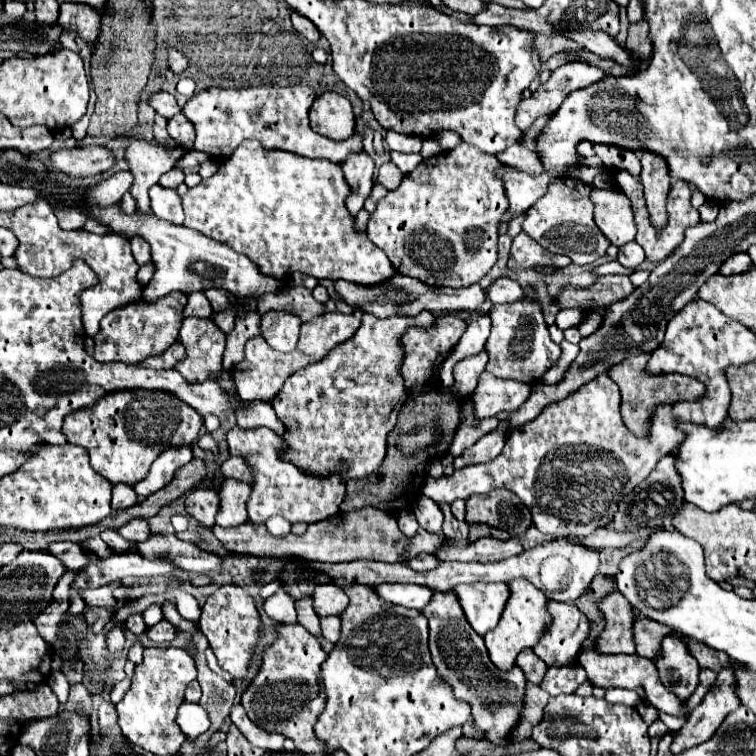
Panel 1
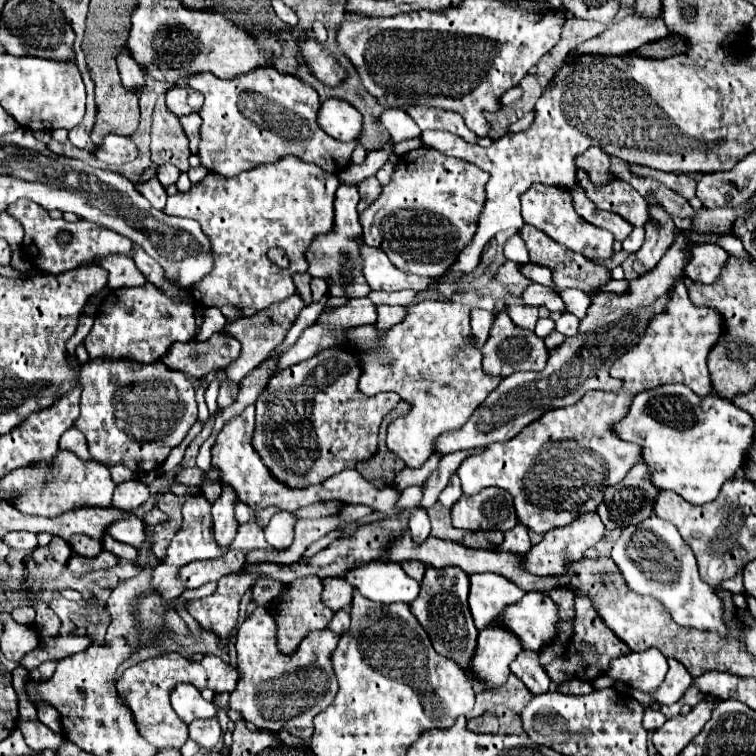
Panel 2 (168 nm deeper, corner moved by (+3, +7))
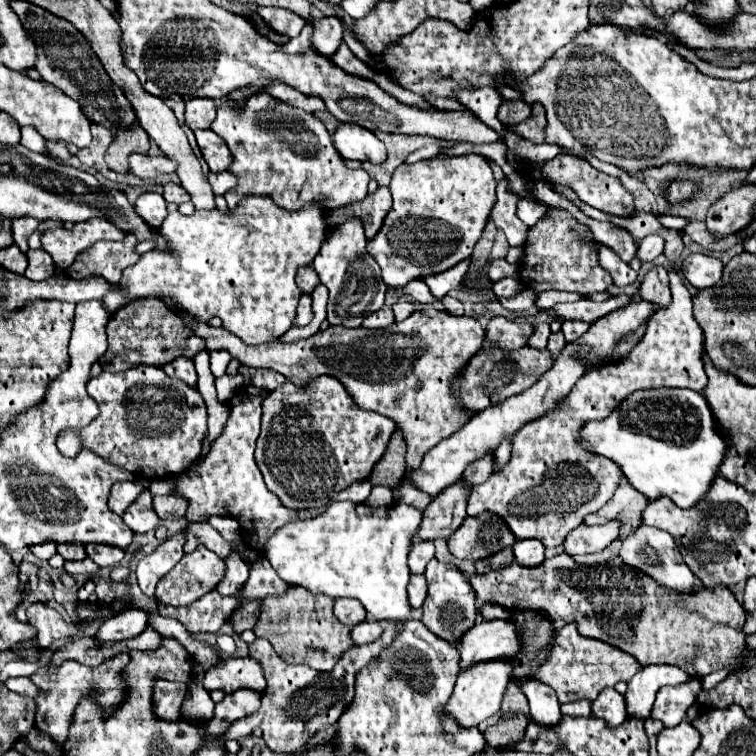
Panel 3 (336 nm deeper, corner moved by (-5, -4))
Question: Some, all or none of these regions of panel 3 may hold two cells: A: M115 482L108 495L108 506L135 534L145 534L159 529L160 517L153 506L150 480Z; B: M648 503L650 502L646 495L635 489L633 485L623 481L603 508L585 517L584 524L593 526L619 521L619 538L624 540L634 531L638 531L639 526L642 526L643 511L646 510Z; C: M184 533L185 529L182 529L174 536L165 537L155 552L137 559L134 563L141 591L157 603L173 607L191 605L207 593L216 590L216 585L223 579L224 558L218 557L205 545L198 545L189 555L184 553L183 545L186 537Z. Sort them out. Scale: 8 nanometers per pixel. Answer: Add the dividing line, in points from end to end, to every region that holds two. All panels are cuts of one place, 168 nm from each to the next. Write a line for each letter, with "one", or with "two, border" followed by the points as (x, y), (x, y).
A: two, border (149, 490), (145, 489), (122, 515)
B: one
C: two, border (185, 553), (156, 583), (153, 599)

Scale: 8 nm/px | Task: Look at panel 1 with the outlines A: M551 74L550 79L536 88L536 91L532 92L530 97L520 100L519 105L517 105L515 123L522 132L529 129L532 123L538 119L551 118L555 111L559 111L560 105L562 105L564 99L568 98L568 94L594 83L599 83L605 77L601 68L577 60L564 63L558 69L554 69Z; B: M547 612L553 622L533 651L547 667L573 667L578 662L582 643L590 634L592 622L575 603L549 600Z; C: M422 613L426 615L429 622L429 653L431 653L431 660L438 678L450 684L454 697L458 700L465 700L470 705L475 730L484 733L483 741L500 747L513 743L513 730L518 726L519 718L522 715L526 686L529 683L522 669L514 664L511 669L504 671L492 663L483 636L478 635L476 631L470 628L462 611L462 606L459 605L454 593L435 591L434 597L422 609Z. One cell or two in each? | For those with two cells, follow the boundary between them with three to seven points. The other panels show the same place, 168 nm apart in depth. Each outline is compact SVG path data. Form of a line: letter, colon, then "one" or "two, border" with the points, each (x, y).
A: one
B: one
C: one

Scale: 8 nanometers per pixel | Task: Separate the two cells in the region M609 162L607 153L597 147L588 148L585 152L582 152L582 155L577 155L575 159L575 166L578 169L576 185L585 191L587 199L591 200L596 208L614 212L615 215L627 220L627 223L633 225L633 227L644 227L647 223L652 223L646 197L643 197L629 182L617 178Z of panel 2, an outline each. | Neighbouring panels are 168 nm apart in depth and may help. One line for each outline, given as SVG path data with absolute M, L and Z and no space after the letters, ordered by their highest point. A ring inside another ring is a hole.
M597 147L588 148L582 155L577 155L575 166L589 175L595 187L601 187L616 178L609 164L607 153Z
M578 170L576 177L576 185L585 191L587 199L599 210L614 212L633 227L644 227L653 222L646 197L629 182L616 177L601 187L595 187L585 171Z

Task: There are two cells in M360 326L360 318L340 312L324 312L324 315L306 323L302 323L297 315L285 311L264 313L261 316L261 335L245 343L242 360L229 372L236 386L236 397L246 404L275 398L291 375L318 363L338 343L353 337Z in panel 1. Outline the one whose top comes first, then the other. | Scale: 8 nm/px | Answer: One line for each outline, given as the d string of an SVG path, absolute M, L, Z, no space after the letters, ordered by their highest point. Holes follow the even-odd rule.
M268 311L261 316L262 338L276 351L293 351L298 344L301 326L297 315L285 311Z
M324 312L324 315L302 323L298 344L293 351L288 353L272 349L266 339L262 338L262 334L249 339L245 343L242 360L229 372L236 386L236 397L244 400L246 404L275 398L291 375L302 370L303 367L318 363L338 343L346 342L346 339L353 337L360 326L361 319L353 314Z

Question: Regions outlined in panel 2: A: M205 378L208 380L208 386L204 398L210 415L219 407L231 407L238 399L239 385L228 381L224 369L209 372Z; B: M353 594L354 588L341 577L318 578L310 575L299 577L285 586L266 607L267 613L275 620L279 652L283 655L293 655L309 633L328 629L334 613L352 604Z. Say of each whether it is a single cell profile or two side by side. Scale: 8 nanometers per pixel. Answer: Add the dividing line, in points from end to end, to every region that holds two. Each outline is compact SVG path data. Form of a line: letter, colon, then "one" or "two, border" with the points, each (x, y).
A: two, border (208, 383), (211, 380), (216, 380), (219, 383), (217, 391), (217, 404), (219, 406)
B: two, border (322, 578), (323, 587), (320, 598), (333, 613)

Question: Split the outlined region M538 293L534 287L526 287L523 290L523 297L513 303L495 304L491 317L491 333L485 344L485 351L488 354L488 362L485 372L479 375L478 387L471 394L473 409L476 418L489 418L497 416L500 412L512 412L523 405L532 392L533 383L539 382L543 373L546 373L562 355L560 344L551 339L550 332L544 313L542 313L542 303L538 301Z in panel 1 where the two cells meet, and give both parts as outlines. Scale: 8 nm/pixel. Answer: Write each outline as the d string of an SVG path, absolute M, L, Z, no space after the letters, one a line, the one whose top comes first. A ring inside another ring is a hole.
M526 287L523 290L523 297L513 303L495 304L492 311L489 312L491 317L491 333L485 344L485 351L488 354L488 362L485 372L491 373L499 379L508 379L521 381L533 385L539 382L543 373L546 373L562 355L560 344L551 339L550 332L544 313L542 313L542 303L538 301L538 293L534 287Z
M489 372L479 375L478 387L471 394L476 418L497 416L500 412L519 409L528 397L532 387L528 383L499 379Z

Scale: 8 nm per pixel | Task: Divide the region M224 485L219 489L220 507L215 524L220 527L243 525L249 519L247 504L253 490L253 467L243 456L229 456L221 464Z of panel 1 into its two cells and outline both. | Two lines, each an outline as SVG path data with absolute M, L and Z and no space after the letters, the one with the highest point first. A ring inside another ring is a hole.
M229 456L221 464L222 479L235 479L243 482L251 482L253 479L253 467L246 462L243 456Z
M223 479L224 485L219 489L220 507L215 524L220 527L243 525L249 519L247 504L253 490L251 482L235 479Z

